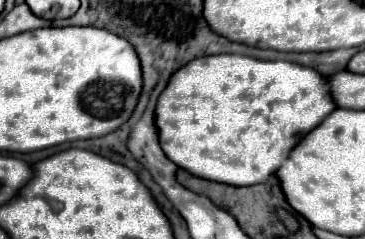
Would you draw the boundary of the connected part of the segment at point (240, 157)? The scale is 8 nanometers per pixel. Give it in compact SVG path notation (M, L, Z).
M243 54L203 56L175 72L159 96L157 124L161 148L171 162L193 176L231 186L253 186L267 182L299 140L317 128L335 106L327 76L319 74L315 68L285 60L259 60Z

